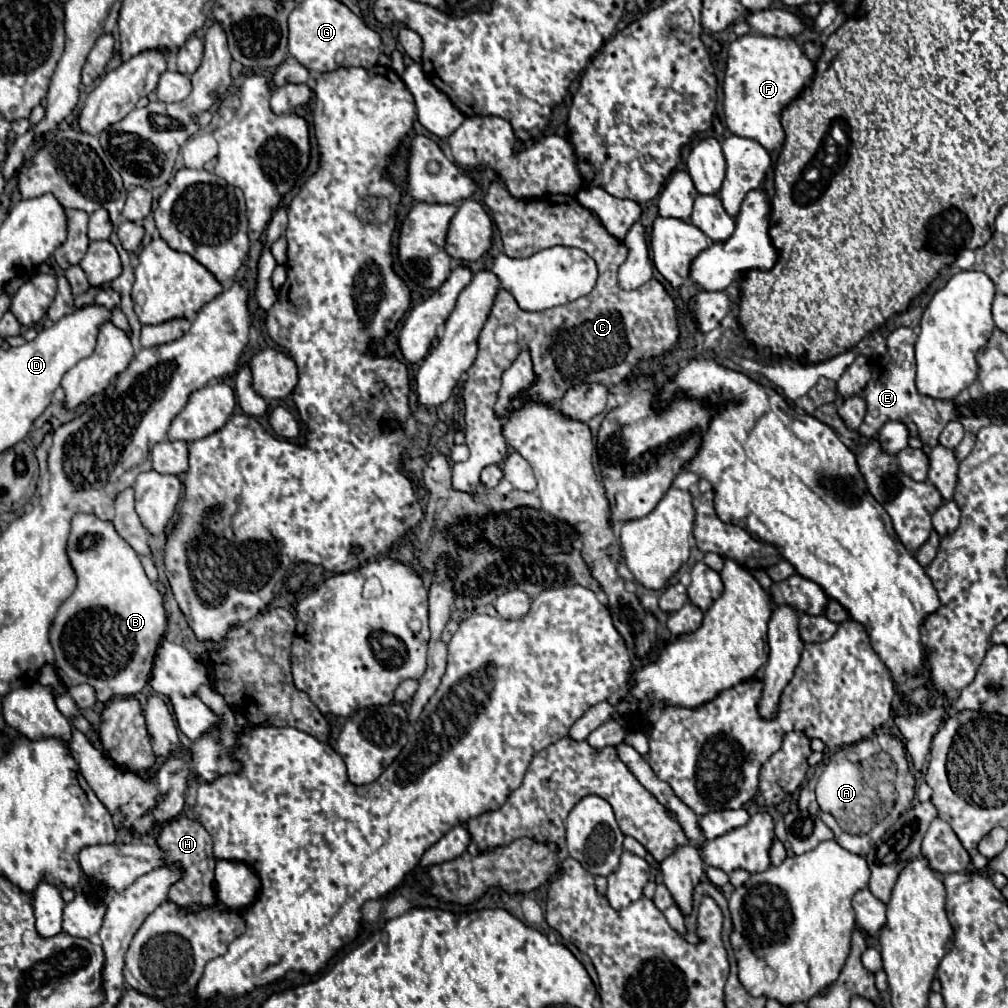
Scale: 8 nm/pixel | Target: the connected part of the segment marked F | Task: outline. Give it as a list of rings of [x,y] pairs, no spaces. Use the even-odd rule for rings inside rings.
[[[745,34],[733,40],[727,50],[727,70],[723,80],[723,110],[725,124],[735,136],[757,140],[767,150],[779,150],[785,132],[779,116],[789,100],[797,98],[801,88],[813,76],[813,62],[805,56],[803,48],[793,38],[771,38],[759,34]]]

